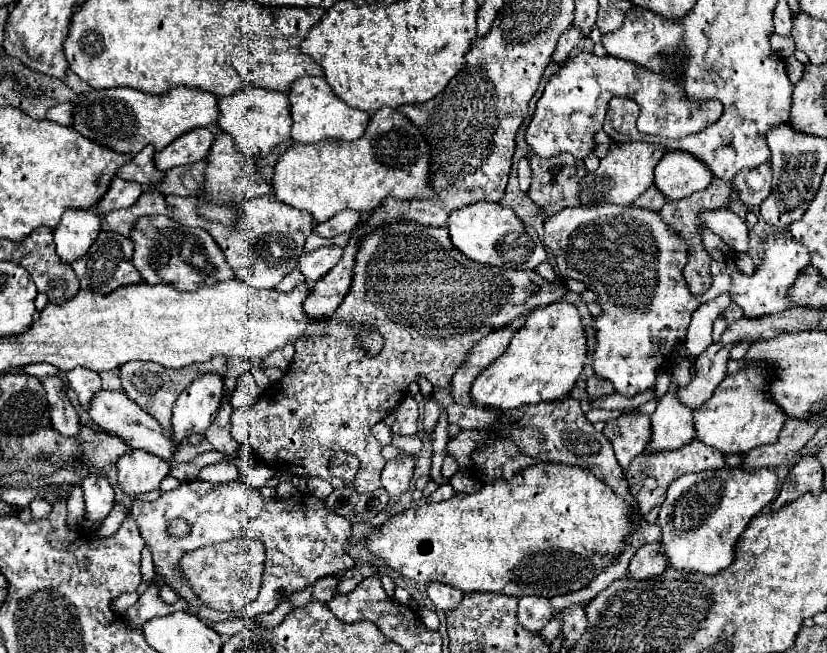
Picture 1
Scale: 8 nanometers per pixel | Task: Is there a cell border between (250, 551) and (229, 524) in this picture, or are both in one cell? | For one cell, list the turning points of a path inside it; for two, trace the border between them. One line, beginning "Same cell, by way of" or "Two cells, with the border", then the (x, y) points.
Two cells, with the border (198, 548), (234, 539), (253, 539), (254, 541), (262, 542), (266, 552), (259, 590)

